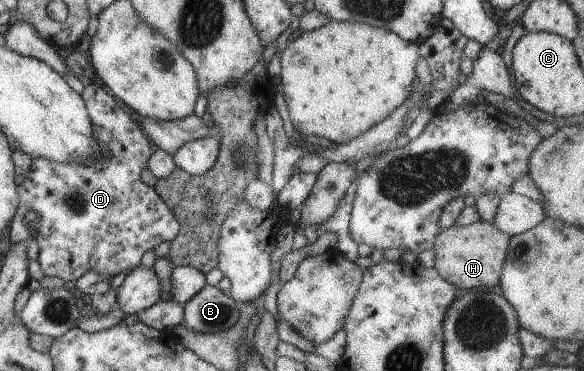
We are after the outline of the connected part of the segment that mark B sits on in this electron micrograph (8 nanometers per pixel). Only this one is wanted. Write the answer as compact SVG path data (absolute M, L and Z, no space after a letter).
M206 285L184 304L183 327L197 333L219 333L233 327L240 316L239 304L219 287Z

